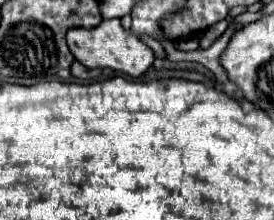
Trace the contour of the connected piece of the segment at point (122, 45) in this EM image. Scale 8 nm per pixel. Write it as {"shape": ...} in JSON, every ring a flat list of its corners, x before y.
{"shape":[[102,20,96,28,72,28,68,32,68,48,74,52,74,58,86,68,112,68,126,72,132,78,142,76,154,62,154,52,130,30,120,26,120,20]]}

